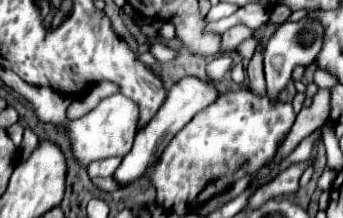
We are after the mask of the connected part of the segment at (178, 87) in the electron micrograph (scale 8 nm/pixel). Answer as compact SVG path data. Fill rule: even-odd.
M189 75L189 77L183 77L181 81L177 81L177 83L169 89L169 95L167 95L165 103L161 105L161 109L157 111L157 115L151 119L151 123L145 125L143 131L137 133L135 143L133 143L133 149L123 157L123 163L119 165L119 169L115 171L113 177L115 177L121 185L129 185L131 181L139 179L139 177L145 173L147 165L151 165L151 163L157 159L157 155L161 155L161 151L165 149L165 143L169 143L169 139L183 127L183 123L189 123L189 119L191 119L197 111L205 109L207 105L215 103L217 99L219 99L219 91L217 91L215 83L209 81L209 79L203 81L203 79L199 79L199 77L191 77L191 75Z

